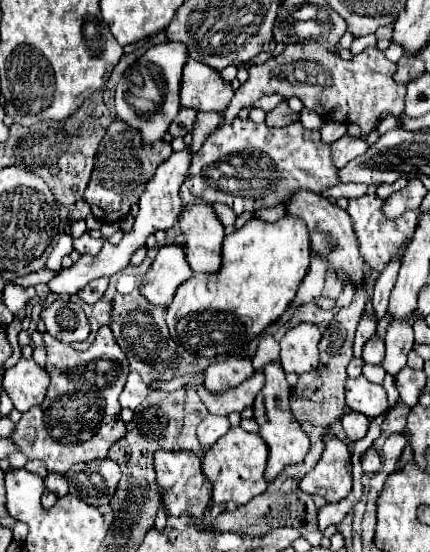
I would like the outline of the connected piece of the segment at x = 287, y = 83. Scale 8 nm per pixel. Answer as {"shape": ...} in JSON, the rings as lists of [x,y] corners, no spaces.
{"shape":[[[294,43],[280,55],[272,55],[268,61],[252,65],[250,79],[240,85],[230,105],[222,111],[224,119],[220,127],[234,121],[240,109],[252,109],[260,97],[278,93],[286,99],[292,95],[300,97],[302,103],[316,111],[324,121],[356,123],[364,133],[370,133],[380,113],[388,111],[392,115],[400,115],[404,111],[406,87],[392,79],[394,71],[396,63],[388,61],[376,47],[368,47],[352,61],[344,61],[338,55],[328,53],[320,43]]]}

